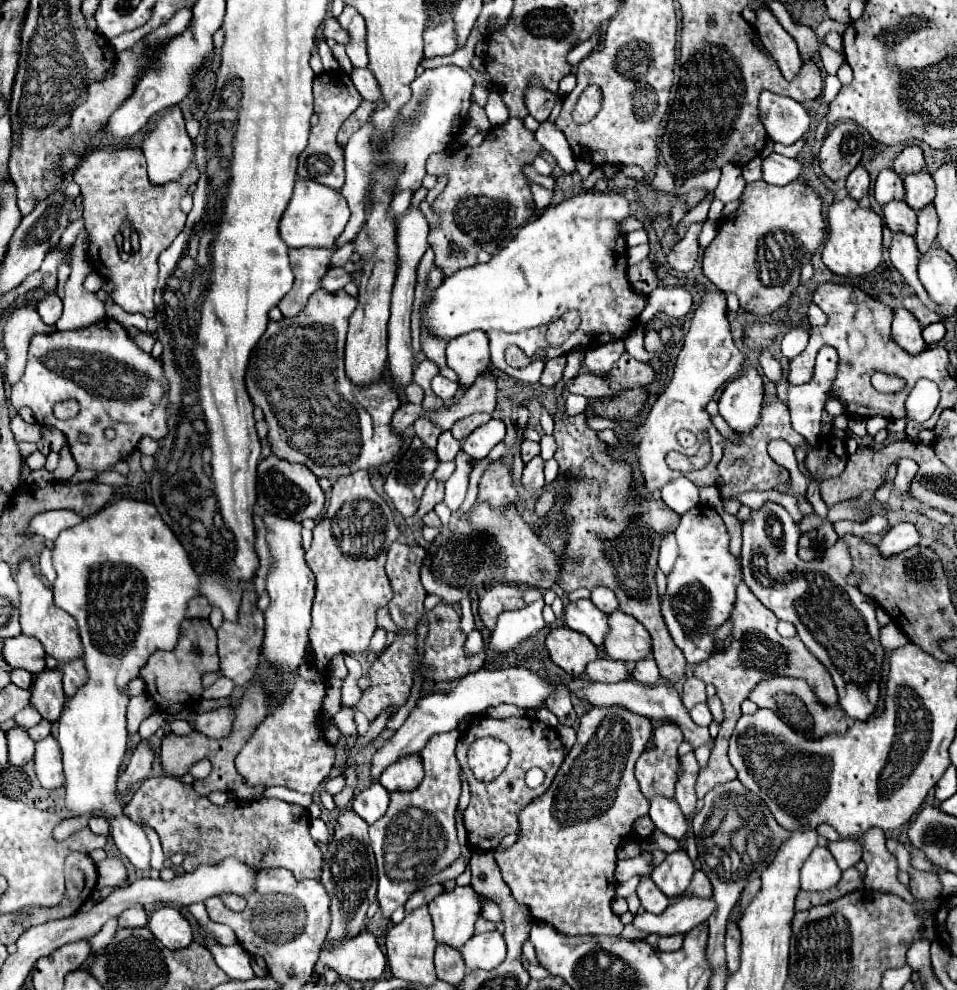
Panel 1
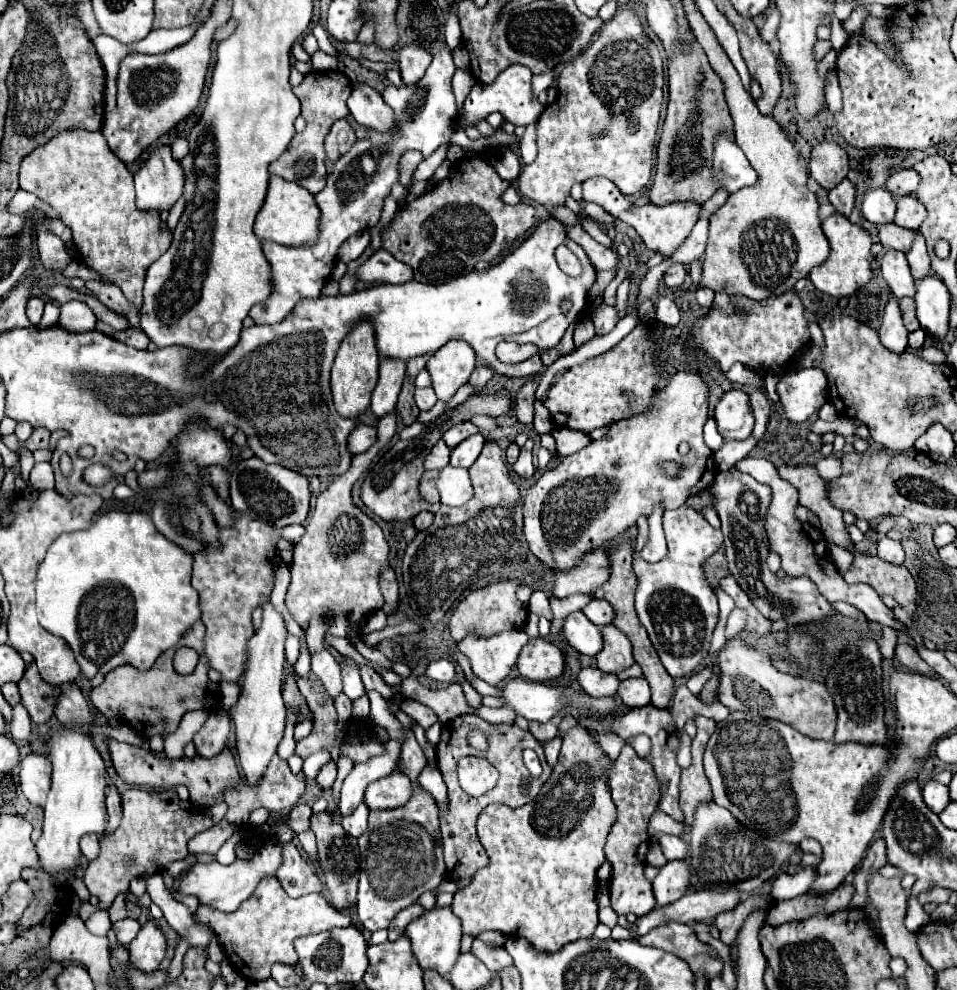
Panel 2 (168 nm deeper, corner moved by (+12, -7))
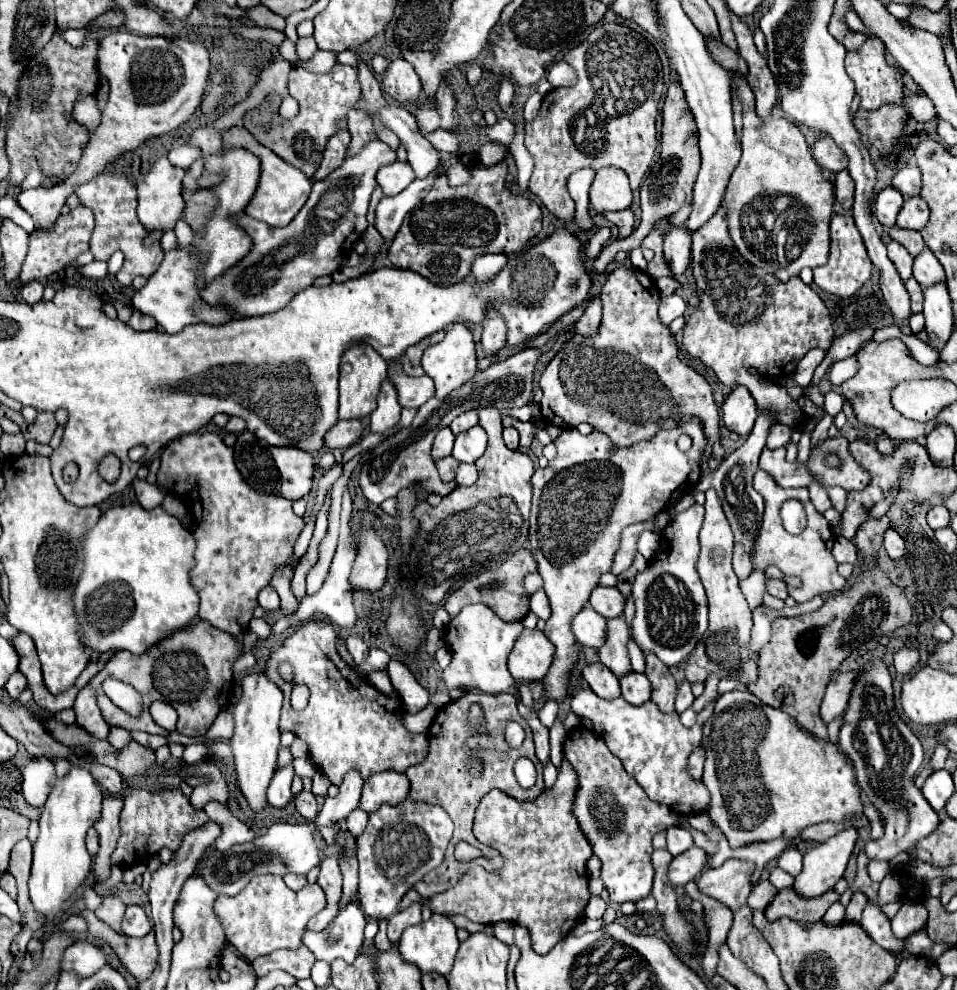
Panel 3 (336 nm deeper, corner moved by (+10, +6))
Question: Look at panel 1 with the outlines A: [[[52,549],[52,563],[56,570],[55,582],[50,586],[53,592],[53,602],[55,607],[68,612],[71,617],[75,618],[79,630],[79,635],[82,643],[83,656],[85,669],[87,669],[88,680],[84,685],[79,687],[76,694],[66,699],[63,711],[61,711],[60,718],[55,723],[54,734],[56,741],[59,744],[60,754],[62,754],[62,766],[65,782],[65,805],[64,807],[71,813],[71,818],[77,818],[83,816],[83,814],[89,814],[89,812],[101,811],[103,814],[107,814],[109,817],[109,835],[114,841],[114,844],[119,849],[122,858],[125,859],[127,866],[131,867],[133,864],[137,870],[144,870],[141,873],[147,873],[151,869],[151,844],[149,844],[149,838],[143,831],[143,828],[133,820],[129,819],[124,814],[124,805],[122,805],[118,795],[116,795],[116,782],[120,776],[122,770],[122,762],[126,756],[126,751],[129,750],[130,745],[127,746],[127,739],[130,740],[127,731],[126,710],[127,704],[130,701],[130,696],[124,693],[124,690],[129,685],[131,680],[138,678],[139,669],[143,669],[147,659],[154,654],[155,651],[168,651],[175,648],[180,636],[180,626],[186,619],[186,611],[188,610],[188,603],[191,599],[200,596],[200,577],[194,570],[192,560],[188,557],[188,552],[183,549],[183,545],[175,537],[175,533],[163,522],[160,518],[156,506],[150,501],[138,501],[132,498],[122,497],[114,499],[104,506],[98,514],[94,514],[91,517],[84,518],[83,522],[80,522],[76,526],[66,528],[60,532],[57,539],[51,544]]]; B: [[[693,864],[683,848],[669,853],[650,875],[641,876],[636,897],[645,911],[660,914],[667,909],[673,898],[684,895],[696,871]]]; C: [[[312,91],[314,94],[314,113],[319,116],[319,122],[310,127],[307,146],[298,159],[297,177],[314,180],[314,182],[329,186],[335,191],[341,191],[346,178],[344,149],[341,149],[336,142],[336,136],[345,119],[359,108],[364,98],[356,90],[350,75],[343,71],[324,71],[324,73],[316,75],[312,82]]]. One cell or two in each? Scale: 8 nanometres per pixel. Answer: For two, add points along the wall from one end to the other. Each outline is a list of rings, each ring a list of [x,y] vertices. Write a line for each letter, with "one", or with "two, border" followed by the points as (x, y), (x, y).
A: one
B: two, border (650, 874), (652, 881), (671, 899)
C: one

